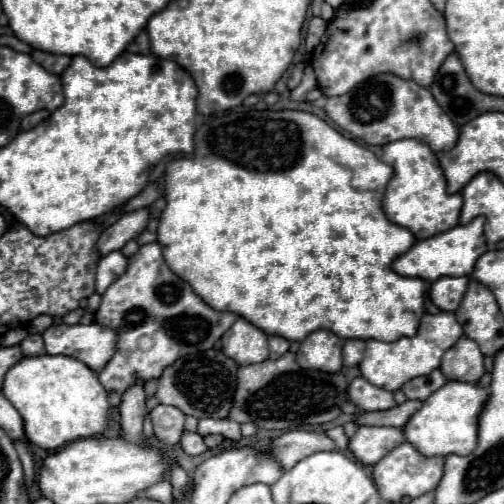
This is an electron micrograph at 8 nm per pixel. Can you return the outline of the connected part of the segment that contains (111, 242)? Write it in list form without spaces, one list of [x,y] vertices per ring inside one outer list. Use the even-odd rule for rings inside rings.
[[[144,207],[144,209],[136,209],[132,213],[126,213],[122,215],[114,225],[110,225],[102,237],[98,239],[98,251],[100,255],[106,255],[106,253],[112,253],[112,251],[120,251],[126,241],[130,241],[132,237],[140,235],[146,225],[148,225],[148,215],[150,215],[150,209]]]

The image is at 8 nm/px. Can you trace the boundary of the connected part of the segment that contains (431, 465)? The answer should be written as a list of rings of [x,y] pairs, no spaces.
[[[402,443],[374,465],[374,483],[384,501],[396,503],[402,497],[414,499],[428,491],[434,491],[442,479],[442,469],[444,469],[444,457],[426,457],[414,445]]]

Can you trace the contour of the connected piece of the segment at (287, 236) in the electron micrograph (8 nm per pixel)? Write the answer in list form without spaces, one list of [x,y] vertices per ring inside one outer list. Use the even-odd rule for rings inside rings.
[[[248,109],[248,111],[232,111],[232,113],[222,113],[222,115],[216,115],[210,123],[202,125],[198,131],[196,131],[196,137],[194,137],[194,143],[196,143],[196,155],[194,157],[184,157],[184,159],[178,159],[178,161],[172,161],[166,169],[166,189],[164,189],[164,197],[166,197],[166,209],[162,211],[160,215],[160,225],[158,225],[158,243],[164,247],[164,257],[166,257],[166,263],[170,265],[170,269],[174,269],[174,273],[178,273],[184,281],[190,281],[192,289],[214,309],[222,309],[222,311],[232,311],[240,317],[246,317],[252,325],[258,325],[258,329],[262,329],[264,333],[268,335],[280,335],[280,337],[286,337],[288,341],[304,341],[314,329],[330,329],[332,333],[338,333],[338,337],[342,339],[378,339],[378,341],[396,341],[398,337],[412,337],[416,335],[418,331],[418,323],[420,323],[420,317],[426,313],[424,311],[424,295],[428,291],[428,283],[424,279],[418,279],[418,277],[402,277],[398,273],[394,273],[392,269],[392,263],[394,259],[398,259],[400,255],[404,255],[414,243],[416,243],[416,237],[410,229],[406,227],[400,227],[396,223],[392,223],[384,209],[382,209],[382,201],[384,201],[384,193],[386,193],[386,185],[388,181],[392,179],[394,175],[394,169],[386,163],[382,163],[370,149],[362,147],[360,143],[356,143],[354,139],[348,139],[344,137],[342,133],[338,133],[334,127],[330,127],[326,121],[322,121],[320,117],[312,115],[312,113],[304,113],[304,111],[254,111],[254,109]]]

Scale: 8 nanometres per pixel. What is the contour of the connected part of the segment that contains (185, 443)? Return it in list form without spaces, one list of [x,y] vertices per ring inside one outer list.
[[[184,431],[184,433],[182,433],[180,445],[182,445],[182,449],[184,449],[188,455],[200,455],[200,453],[206,451],[204,439],[202,439],[198,433],[190,433],[190,431]]]

